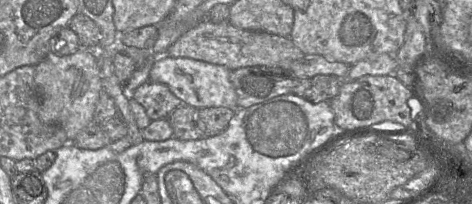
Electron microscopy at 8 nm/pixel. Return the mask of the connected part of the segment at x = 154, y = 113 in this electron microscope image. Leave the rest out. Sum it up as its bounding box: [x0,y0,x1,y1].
[131,80,183,120]

